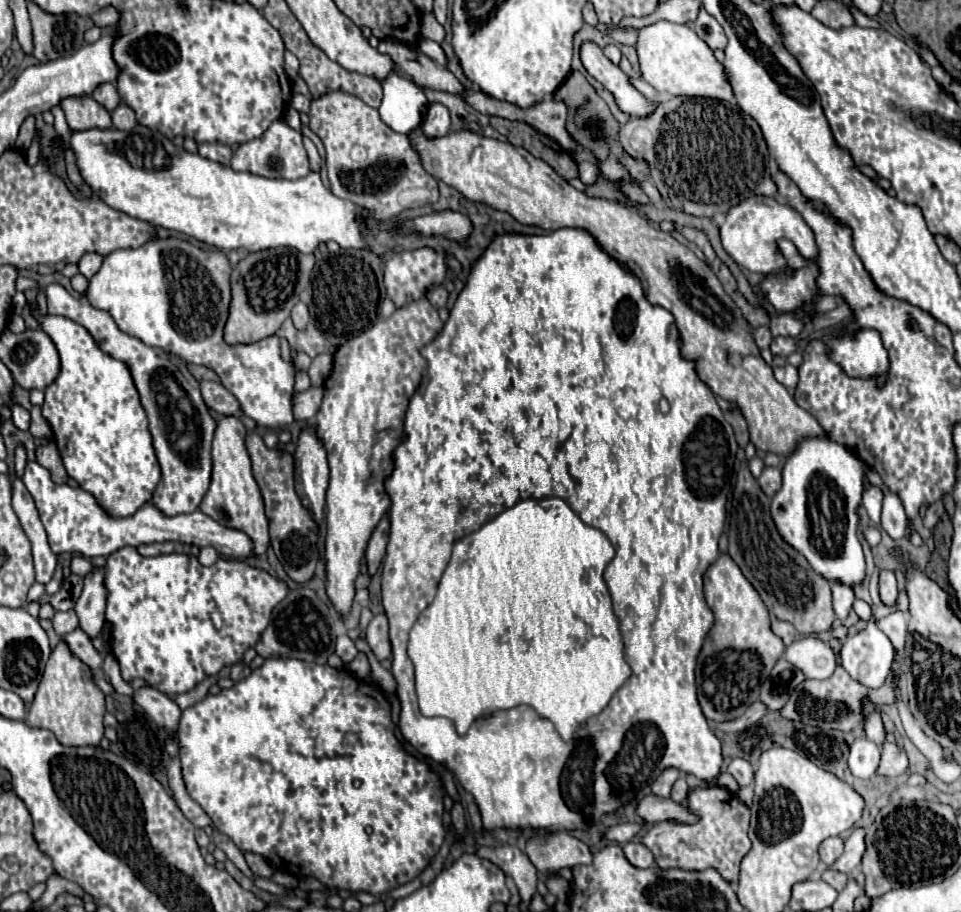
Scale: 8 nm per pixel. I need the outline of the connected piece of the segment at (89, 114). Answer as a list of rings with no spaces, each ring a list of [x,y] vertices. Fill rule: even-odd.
[[[81,97],[81,99],[63,99],[61,109],[65,111],[67,123],[71,131],[85,131],[85,129],[111,129],[111,115],[105,111],[95,99]]]

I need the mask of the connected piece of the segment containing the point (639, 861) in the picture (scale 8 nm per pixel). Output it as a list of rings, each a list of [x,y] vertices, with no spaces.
[[[625,843],[623,845],[623,853],[627,857],[627,861],[639,869],[647,869],[655,863],[653,859],[653,853],[643,845],[643,843]]]

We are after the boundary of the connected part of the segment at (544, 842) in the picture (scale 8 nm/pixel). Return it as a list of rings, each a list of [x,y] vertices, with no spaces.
[[[557,831],[557,833],[551,833],[547,837],[533,837],[533,839],[527,839],[527,857],[533,861],[533,865],[537,867],[539,873],[543,873],[545,877],[553,875],[557,877],[557,871],[563,869],[563,867],[575,867],[575,865],[589,865],[591,859],[593,859],[593,853],[591,849],[581,843],[577,837],[569,835],[567,831]]]

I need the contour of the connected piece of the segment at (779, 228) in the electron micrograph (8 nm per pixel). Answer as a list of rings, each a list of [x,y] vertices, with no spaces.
[[[749,197],[727,211],[727,223],[721,225],[721,243],[733,261],[753,273],[773,273],[785,267],[785,259],[777,257],[775,241],[779,237],[789,239],[805,259],[817,259],[817,245],[811,227],[789,205],[779,203],[773,197]]]

